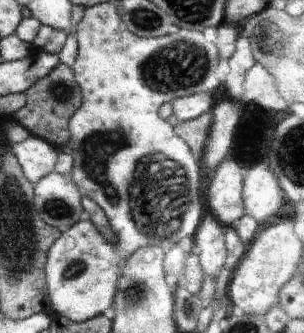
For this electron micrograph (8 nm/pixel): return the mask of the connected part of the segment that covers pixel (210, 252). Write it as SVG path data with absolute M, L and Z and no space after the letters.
M206 212L206 218L200 222L194 234L194 251L200 258L200 266L204 270L204 278L219 275L225 264L227 249L225 248L224 226L212 214Z

